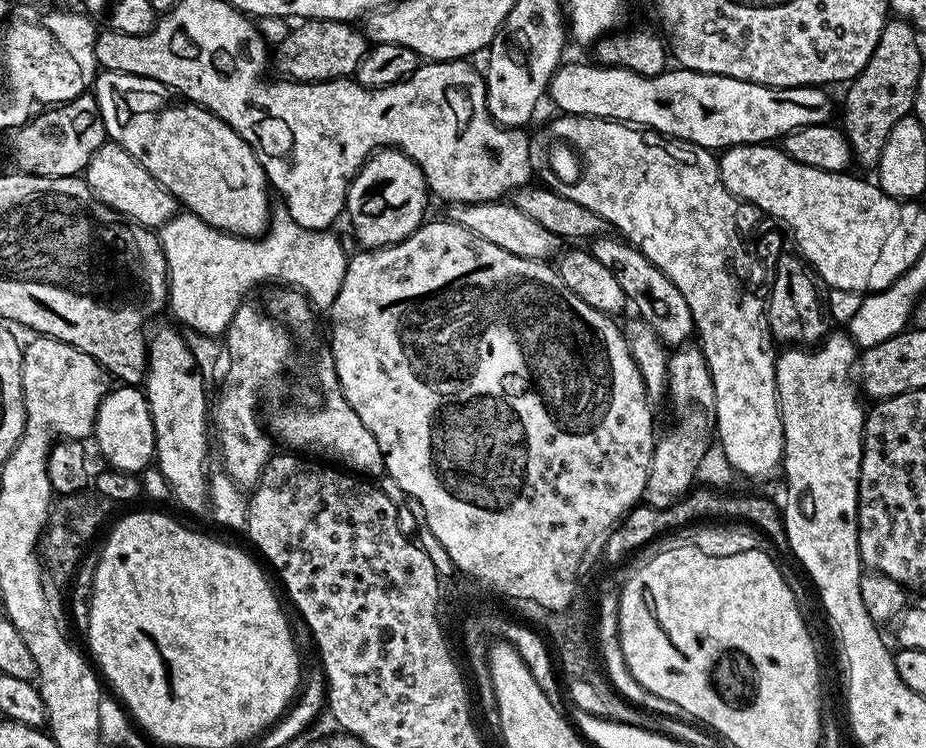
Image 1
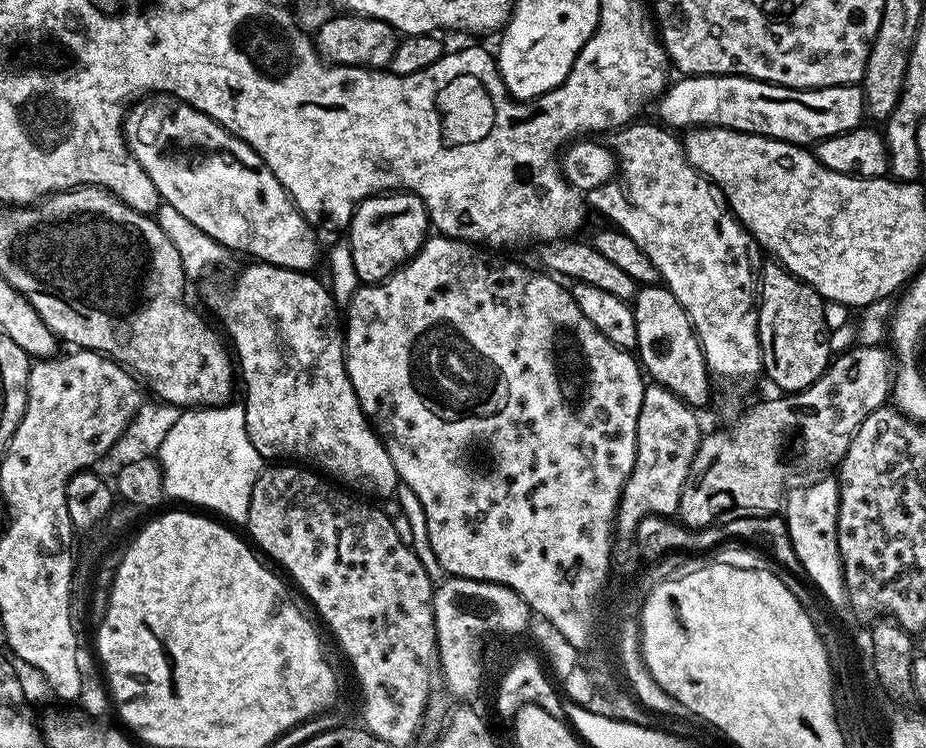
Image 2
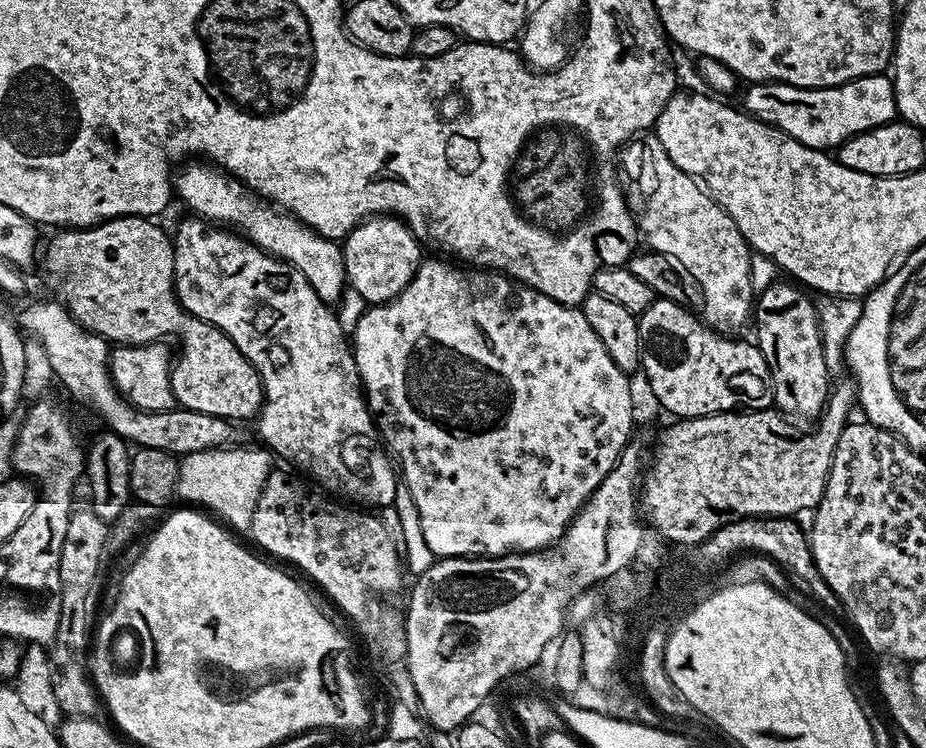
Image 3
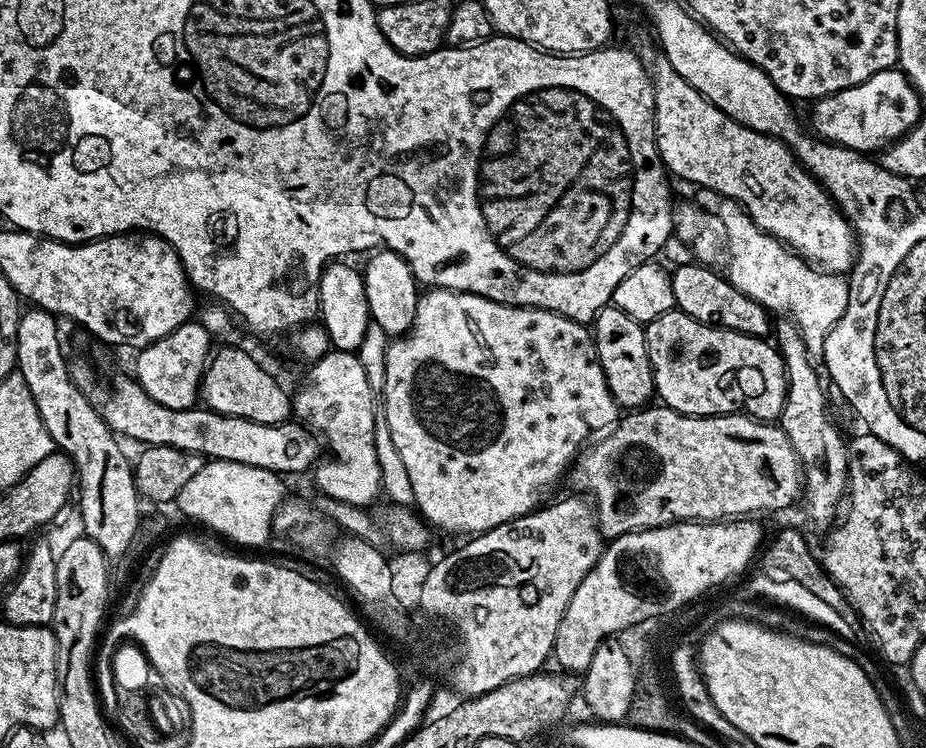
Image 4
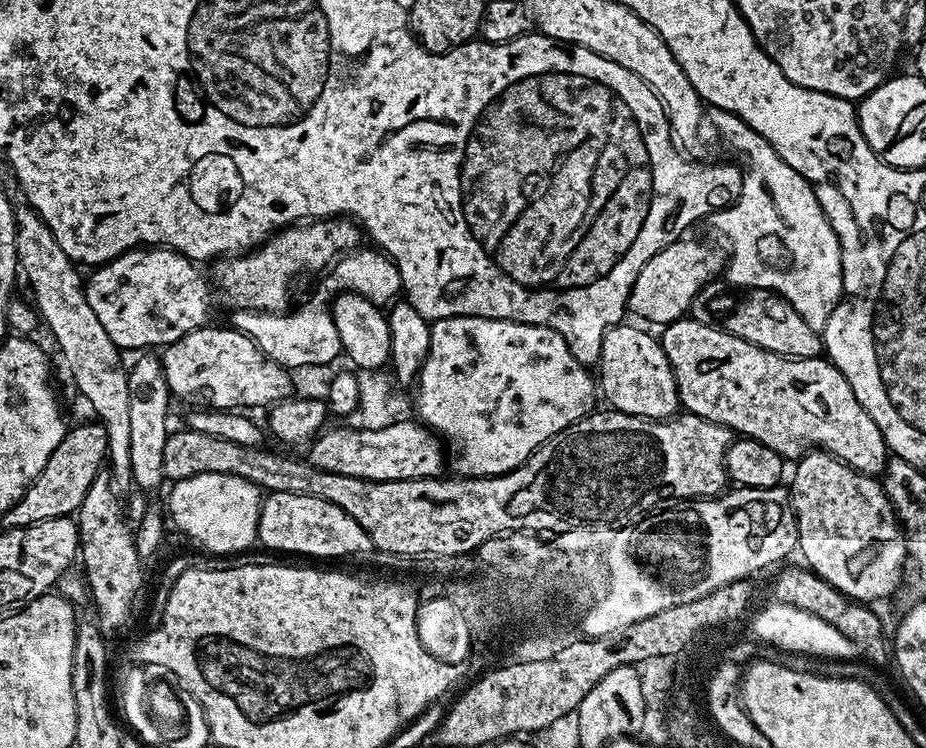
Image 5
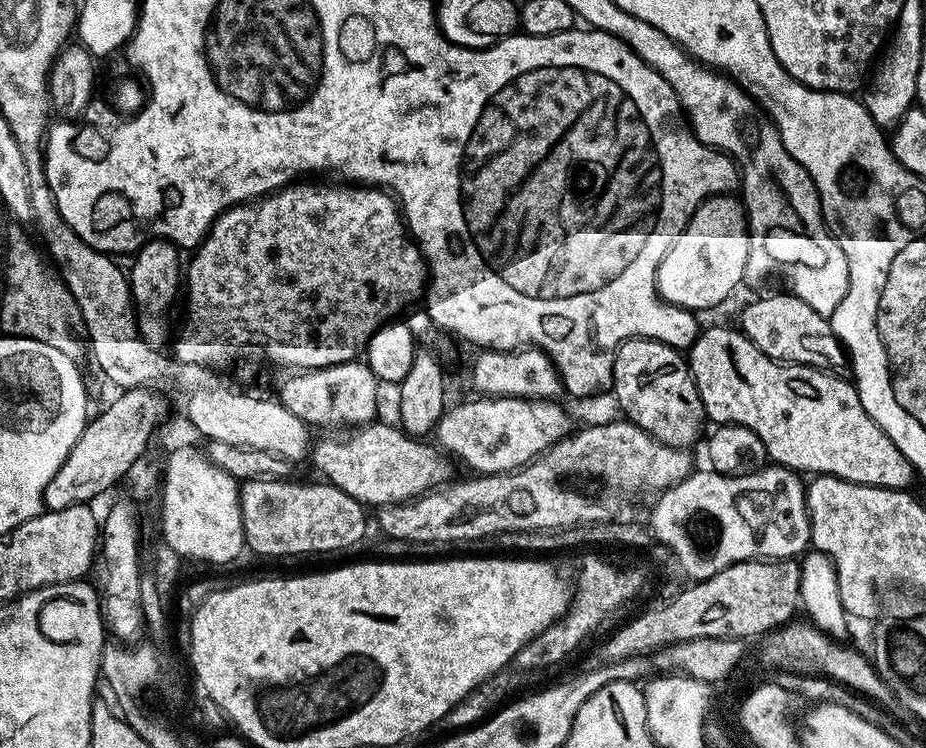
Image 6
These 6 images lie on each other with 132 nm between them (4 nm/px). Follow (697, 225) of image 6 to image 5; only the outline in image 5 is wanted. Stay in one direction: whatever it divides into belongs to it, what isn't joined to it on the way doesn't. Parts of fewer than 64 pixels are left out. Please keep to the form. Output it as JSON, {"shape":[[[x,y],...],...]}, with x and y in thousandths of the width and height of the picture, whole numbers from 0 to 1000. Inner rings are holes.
{"shape":[[[735,318],[726,326],[718,326],[715,336],[706,340],[693,361],[689,361],[689,372],[685,374],[683,384],[681,416],[688,417],[695,428],[704,433],[720,436],[729,428],[744,421],[747,405],[752,402],[752,394],[763,380],[770,378],[773,368],[781,365],[784,358],[784,348],[776,342],[765,326],[756,321],[743,321]]]}

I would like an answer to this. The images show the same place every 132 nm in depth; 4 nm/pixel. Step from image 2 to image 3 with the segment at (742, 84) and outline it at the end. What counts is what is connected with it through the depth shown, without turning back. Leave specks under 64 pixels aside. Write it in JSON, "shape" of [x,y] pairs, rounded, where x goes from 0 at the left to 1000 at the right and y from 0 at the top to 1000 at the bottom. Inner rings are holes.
{"shape":[[[955,99],[932,102],[900,118],[863,118],[852,112],[830,110],[827,112],[812,112],[809,119],[809,123],[803,128],[803,139],[801,138],[802,148],[825,166],[838,167],[850,182],[866,190],[870,195],[887,201],[902,199],[911,189],[917,187],[918,183],[925,182],[928,176],[937,176],[941,171],[960,166],[970,155],[965,115],[962,106]]]}

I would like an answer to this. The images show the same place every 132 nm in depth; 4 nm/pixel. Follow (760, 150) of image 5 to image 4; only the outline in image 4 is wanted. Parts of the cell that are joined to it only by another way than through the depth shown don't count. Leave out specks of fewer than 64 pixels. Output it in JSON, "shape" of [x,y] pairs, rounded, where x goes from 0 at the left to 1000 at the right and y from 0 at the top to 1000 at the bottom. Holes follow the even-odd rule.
{"shape":[[[773,265],[770,266],[770,273],[768,282],[771,285],[773,282],[772,293],[775,295],[776,303],[780,306],[780,321],[784,328],[784,342],[786,337],[786,364],[784,362],[784,374],[785,378],[789,380],[792,385],[796,385],[801,393],[806,393],[810,398],[814,398],[824,412],[829,413],[830,418],[838,420],[838,417],[843,417],[841,421],[843,424],[850,425],[859,433],[860,440],[866,447],[866,457],[870,463],[874,476],[881,479],[889,472],[890,459],[892,452],[896,447],[898,437],[905,430],[905,425],[909,425],[909,420],[914,414],[916,408],[916,376],[910,368],[904,366],[902,364],[892,364],[889,362],[876,353],[873,349],[866,346],[865,342],[861,342],[850,326],[846,326],[842,321],[837,321],[832,313],[824,310],[816,298],[808,290],[807,283],[803,282],[803,278],[795,267],[788,267],[785,265]]]}

